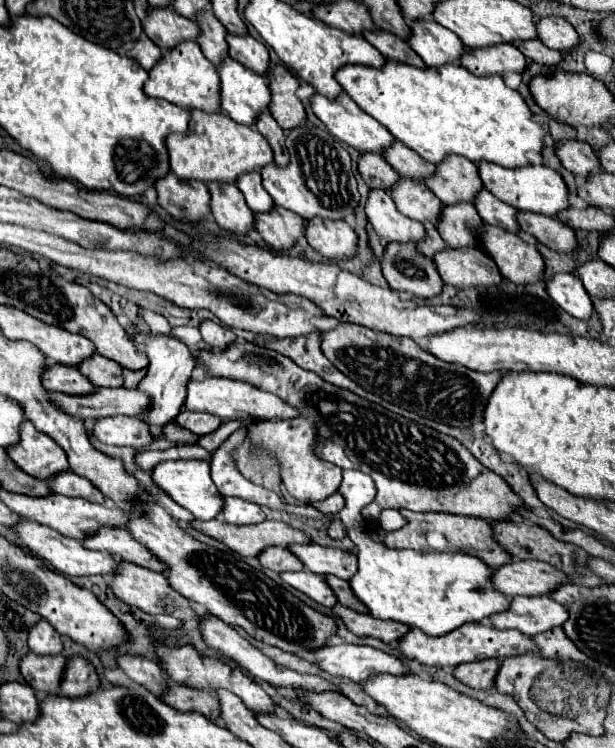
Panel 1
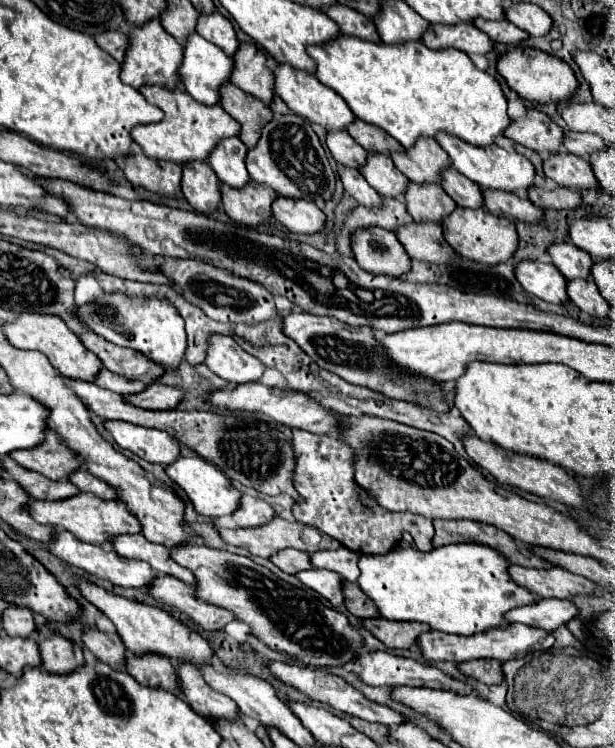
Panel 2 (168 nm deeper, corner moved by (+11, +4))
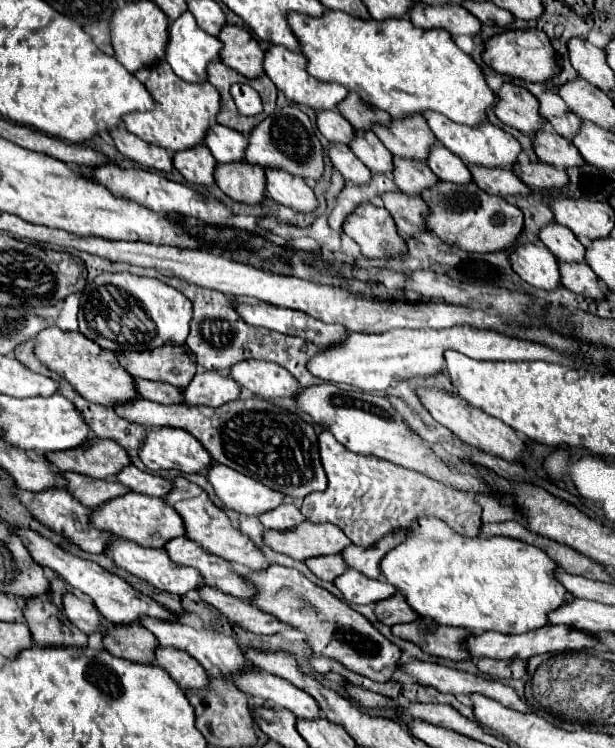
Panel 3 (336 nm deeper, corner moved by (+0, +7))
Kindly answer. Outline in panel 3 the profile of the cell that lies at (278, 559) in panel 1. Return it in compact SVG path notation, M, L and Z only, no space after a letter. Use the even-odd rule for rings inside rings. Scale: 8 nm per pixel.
M340 555L316 557L316 559L306 561L306 565L308 565L308 569L310 569L316 577L320 577L320 579L324 579L324 581L334 581L338 575L342 575L342 573L348 569L346 561L344 561Z

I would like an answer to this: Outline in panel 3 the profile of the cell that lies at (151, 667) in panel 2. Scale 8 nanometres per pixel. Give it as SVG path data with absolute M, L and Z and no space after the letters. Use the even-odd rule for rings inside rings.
M106 625L102 633L102 643L104 649L116 657L124 657L128 661L138 661L138 663L152 663L154 661L154 649L158 647L156 637L142 625Z

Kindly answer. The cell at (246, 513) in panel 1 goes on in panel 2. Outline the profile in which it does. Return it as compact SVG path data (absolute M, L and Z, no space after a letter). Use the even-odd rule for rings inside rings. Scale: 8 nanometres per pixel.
M241 494L241 504L239 504L237 512L231 514L231 518L241 528L253 528L253 526L261 526L261 524L271 522L275 518L275 510L261 498Z

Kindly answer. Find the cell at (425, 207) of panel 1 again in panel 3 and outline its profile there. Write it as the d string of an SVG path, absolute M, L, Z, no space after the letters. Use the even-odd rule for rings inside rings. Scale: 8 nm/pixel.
M356 129L356 139L350 141L348 147L372 173L392 173L392 153L384 149L372 131Z

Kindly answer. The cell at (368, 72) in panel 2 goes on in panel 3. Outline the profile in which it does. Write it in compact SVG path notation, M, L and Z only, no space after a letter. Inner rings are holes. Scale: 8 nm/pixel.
M326 9L322 17L310 17L296 11L286 13L286 17L294 37L300 43L300 53L306 57L306 69L312 77L326 83L336 81L346 89L356 91L368 105L376 105L388 111L392 117L404 117L430 109L446 115L454 123L476 127L482 123L486 111L492 109L492 103L496 101L494 91L484 81L482 69L470 59L470 55L454 45L446 29L416 29L408 17L392 21L366 21L334 9Z

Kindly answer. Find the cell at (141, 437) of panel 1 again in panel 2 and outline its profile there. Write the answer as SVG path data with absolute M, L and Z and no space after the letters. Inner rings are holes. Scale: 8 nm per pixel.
M103 420L103 424L119 448L131 450L149 462L171 464L179 456L179 442L167 432L121 420Z

